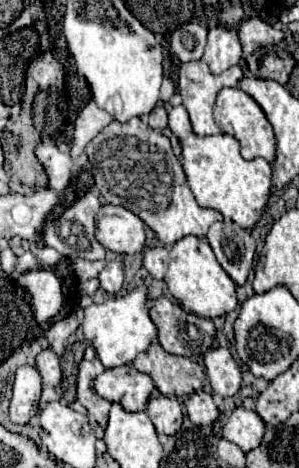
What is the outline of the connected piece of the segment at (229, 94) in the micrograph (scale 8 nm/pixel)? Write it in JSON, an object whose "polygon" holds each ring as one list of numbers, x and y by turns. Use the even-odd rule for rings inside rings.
{"polygon":[[239,87,221,89,217,95,217,105,215,105,213,115,215,115,215,123,219,125,219,129,227,135,233,135,241,143,241,155,245,159,261,157,269,163,275,161,275,135,273,135,271,123,267,121,263,109,251,95,247,95]]}

